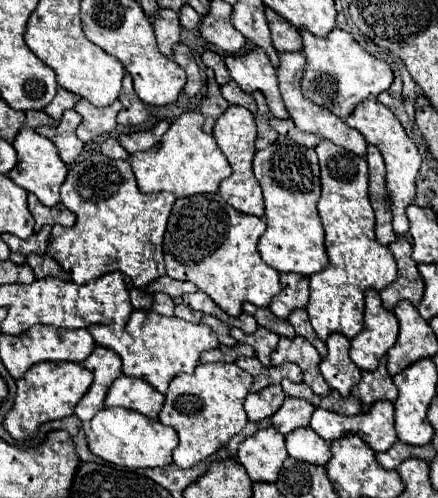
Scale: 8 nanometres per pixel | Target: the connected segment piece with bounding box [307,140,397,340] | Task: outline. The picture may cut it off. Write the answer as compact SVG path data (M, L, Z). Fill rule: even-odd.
M329 140L315 146L321 164L321 198L317 202L319 216L325 228L325 250L329 264L325 270L313 274L311 298L307 314L313 330L321 340L329 334L343 334L349 340L363 330L363 304L365 290L387 288L397 274L397 264L391 250L375 238L375 214L367 194L367 162L363 156L351 154Z

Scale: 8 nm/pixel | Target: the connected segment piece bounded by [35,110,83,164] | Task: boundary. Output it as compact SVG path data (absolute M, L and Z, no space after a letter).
M67 110L55 128L39 126L39 128L35 128L35 132L39 132L41 136L47 136L57 146L59 158L65 164L69 164L83 150L83 142L75 136L75 130L77 130L79 122L81 122L81 116L75 110Z

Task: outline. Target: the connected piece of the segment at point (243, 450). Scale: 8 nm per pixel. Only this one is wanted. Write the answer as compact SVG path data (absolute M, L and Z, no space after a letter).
M273 426L257 430L239 444L237 458L253 482L275 482L287 458L285 436Z

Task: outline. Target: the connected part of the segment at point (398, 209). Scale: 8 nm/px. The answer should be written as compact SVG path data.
M365 100L363 104L355 106L355 112L351 112L351 116L347 116L345 120L351 128L359 130L365 140L373 146L377 146L377 150L381 152L383 160L385 160L385 170L387 170L387 192L389 192L389 208L393 214L393 230L401 236L409 230L409 222L405 216L405 208L413 202L415 198L415 178L419 174L419 166L421 166L421 156L417 152L417 146L413 144L413 140L405 134L405 128L401 126L399 118L381 102L377 100Z

